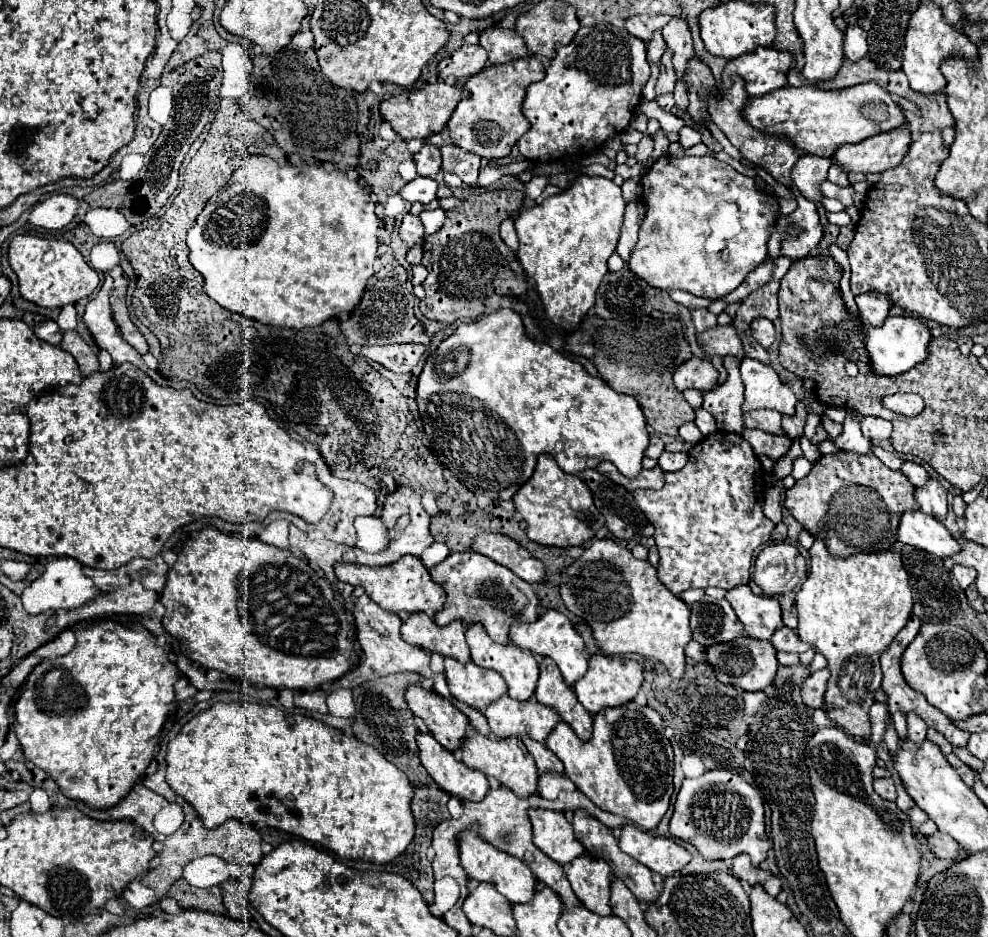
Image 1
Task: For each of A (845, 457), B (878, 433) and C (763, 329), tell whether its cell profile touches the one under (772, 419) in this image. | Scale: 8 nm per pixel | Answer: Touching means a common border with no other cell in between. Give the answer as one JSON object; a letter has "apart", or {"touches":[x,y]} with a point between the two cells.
{"A":"apart","B":"apart","C":"apart"}

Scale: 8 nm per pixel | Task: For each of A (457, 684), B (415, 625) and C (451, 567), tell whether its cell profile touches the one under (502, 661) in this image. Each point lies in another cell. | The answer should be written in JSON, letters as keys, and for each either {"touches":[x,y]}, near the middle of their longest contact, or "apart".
{"A":{"touches":[492,670]},"B":{"touches":[467,643]},"C":{"touches":[487,632]}}

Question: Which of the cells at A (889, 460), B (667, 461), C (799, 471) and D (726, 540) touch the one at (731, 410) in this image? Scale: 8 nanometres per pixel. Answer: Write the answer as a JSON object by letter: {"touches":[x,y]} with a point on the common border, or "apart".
{"A":"apart","B":"apart","C":"apart","D":{"touches":[729,431]}}

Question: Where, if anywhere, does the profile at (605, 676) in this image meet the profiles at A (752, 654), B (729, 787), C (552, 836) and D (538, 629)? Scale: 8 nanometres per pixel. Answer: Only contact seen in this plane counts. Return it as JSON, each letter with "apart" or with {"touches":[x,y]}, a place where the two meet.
{"A":"apart","B":"apart","C":"apart","D":{"touches":[584,673]}}

